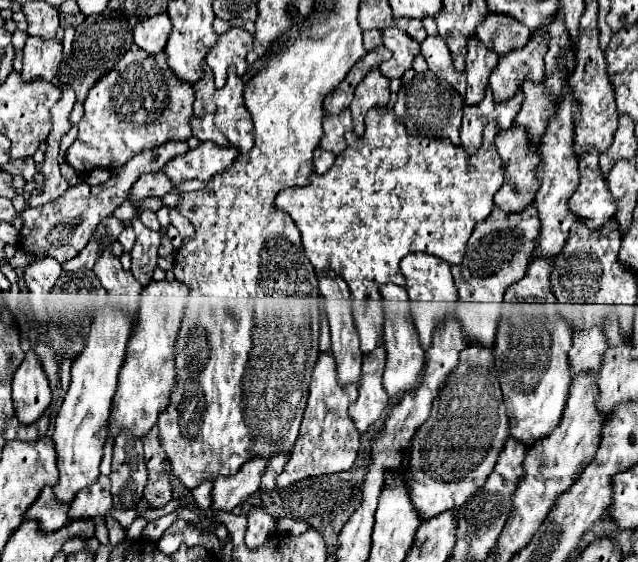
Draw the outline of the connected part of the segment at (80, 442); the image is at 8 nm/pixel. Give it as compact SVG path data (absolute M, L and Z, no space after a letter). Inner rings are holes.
M123 312L97 314L97 324L93 320L83 352L79 354L79 358L73 360L71 388L57 414L53 432L59 468L59 482L57 486L53 486L53 492L59 502L69 504L81 488L91 486L99 476L99 464L103 458L103 444L107 434L105 424L109 420L109 410L117 386L117 374L123 366L129 334L131 320Z

